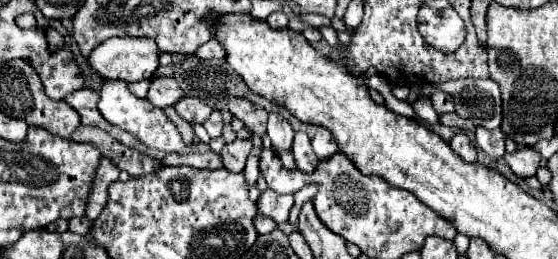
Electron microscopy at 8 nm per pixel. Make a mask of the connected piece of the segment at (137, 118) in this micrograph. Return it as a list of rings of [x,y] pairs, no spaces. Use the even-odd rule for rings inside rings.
[[[107,80],[99,94],[99,112],[109,124],[115,124],[123,130],[127,130],[131,136],[135,136],[139,142],[143,142],[147,148],[157,148],[161,152],[183,152],[183,138],[177,132],[175,124],[165,116],[163,109],[151,106],[147,100],[137,98],[129,92],[125,82]]]

